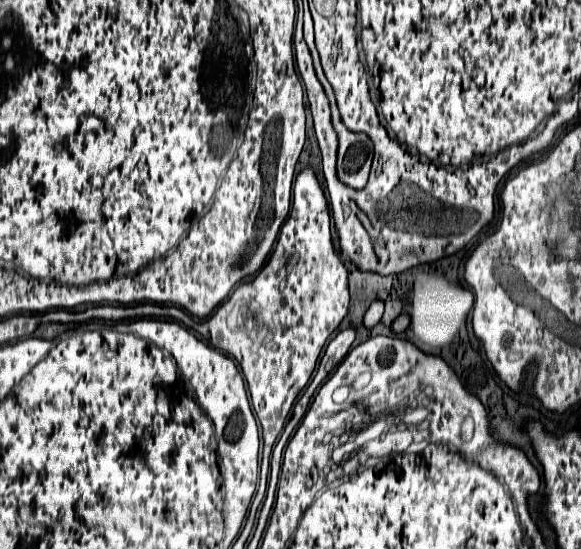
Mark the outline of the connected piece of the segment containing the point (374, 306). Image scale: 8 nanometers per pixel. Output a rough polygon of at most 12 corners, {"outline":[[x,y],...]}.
{"outline":[[381,299],[369,305],[363,315],[367,329],[381,321],[385,303]]}

